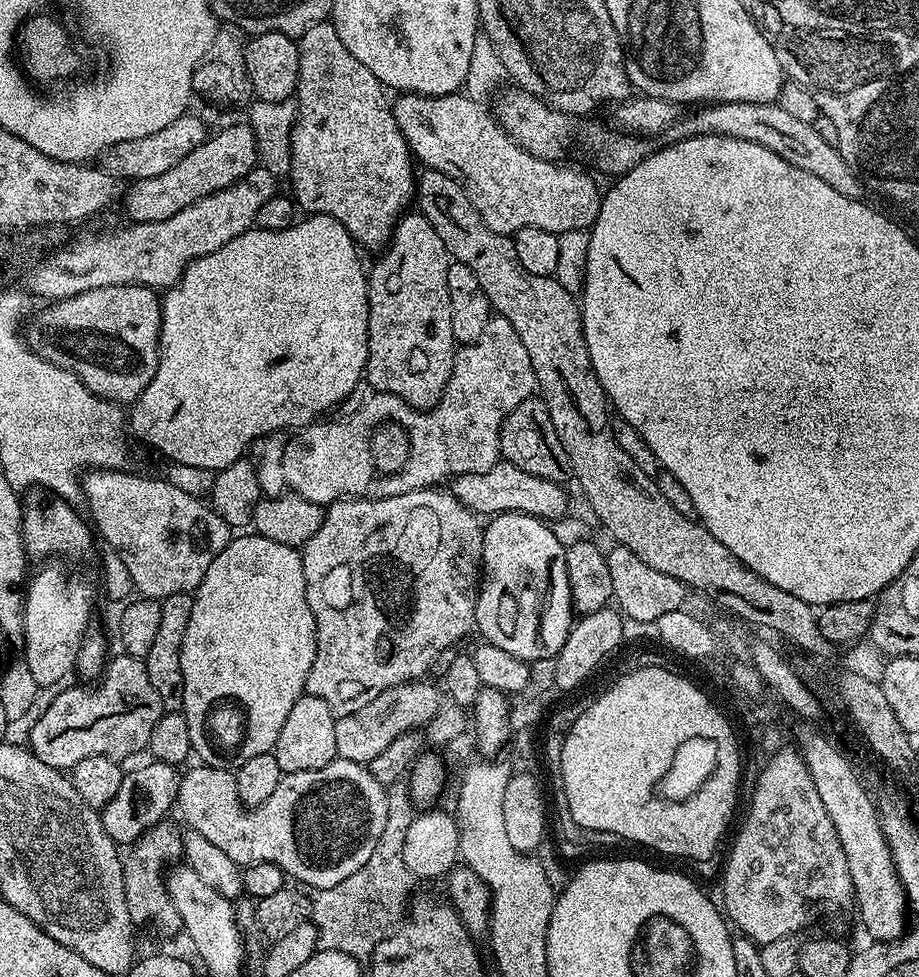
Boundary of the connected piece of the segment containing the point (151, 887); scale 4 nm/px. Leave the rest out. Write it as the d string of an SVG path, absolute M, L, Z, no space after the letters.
M161 822L155 824L150 830L146 830L140 836L140 839L135 844L131 845L129 854L127 853L124 860L124 889L126 890L126 910L130 910L130 918L133 925L153 924L156 928L161 928L164 932L172 932L181 927L180 915L174 910L172 899L168 893L168 885L166 883L166 871L164 867L167 864L175 865L184 854L184 837L181 829L176 829L169 822Z

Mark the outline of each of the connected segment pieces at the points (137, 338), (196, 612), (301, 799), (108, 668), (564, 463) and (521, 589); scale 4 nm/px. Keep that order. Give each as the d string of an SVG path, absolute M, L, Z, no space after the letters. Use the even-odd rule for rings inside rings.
M145 284L98 286L65 300L49 303L31 317L30 347L46 362L70 370L91 392L121 406L131 405L150 386L160 357L161 297Z
M249 534L249 536L233 535L228 545L210 562L210 570L206 570L206 578L196 587L192 597L194 610L190 610L190 626L186 626L186 638L182 638L182 682L184 683L184 707L182 709L186 722L190 726L190 742L197 761L204 757L204 740L200 740L200 712L208 708L208 700L212 696L224 696L224 692L232 692L232 696L244 696L248 700L248 708L252 708L252 736L248 736L248 744L244 744L244 756L250 758L257 754L266 754L275 749L278 734L282 734L282 726L290 715L294 702L305 695L306 678L310 674L310 666L314 666L316 653L316 615L310 610L310 602L306 598L306 578L304 577L304 557L297 549L282 546L282 542L270 542L270 538Z
M334 759L326 766L322 766L318 770L302 770L301 772L283 773L278 782L278 786L274 786L274 794L270 794L270 798L266 798L266 802L262 802L257 808L248 808L245 810L238 798L238 790L236 789L235 775L227 768L209 768L207 766L189 767L187 771L180 777L180 785L178 786L178 794L176 795L175 807L180 808L180 812L184 815L184 820L188 823L187 827L193 832L202 834L202 838L206 838L206 842L214 842L214 846L218 846L218 850L222 850L226 854L226 858L230 858L235 864L247 866L249 864L257 864L258 862L270 862L274 866L278 866L284 871L285 877L292 876L301 885L309 884L309 889L329 888L330 886L338 886L338 882L346 882L346 878L350 878L350 874L354 874L354 870L362 870L362 866L366 866L366 862L370 858L370 854L374 854L374 846L378 846L378 838L382 838L382 830L386 830L386 814L388 794L385 785L379 784L374 778L374 774L370 774L365 765L358 762L350 762L349 760Z
M113 655L105 663L95 686L67 688L54 698L42 718L30 730L27 747L32 749L46 766L71 770L82 758L105 756L124 762L135 752L143 753L150 742L150 730L154 722L164 715L162 698L150 683L143 659L138 656ZM100 684L100 685L99 685ZM96 687L97 688L92 688Z
M539 398L523 400L504 419L500 431L500 455L507 463L518 466L518 470L526 470L526 474L553 480L556 484L564 484L572 476L570 458L566 458L566 450L562 450L562 442L558 442L554 422L550 422L550 414Z
M501 512L499 516L493 516L487 521L484 528L484 558L482 561L482 579L480 590L476 594L476 623L475 627L480 628L480 632L485 641L496 647L501 647L507 653L514 655L515 658L525 662L533 662L538 659L550 659L559 654L562 646L566 646L566 638L570 634L574 623L574 609L572 606L572 591L570 582L566 574L566 544L560 541L554 533L551 532L549 525L543 520L533 516L524 516L520 512Z

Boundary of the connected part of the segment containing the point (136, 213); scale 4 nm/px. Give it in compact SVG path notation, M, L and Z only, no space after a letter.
M246 122L232 124L229 128L222 129L217 136L209 135L193 152L186 154L186 158L178 162L178 166L170 166L166 174L158 178L131 181L122 200L122 205L128 211L127 219L145 224L174 218L178 210L186 210L186 206L238 182L246 174L250 174L250 170L257 167L257 164L256 139L252 127Z

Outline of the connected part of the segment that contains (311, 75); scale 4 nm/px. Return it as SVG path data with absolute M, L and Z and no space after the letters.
M331 22L315 24L298 38L298 82L294 99L296 124L292 128L291 195L305 213L333 216L361 249L383 250L392 239L396 221L409 211L416 194L417 173L412 172L414 157L392 113L386 89L338 38Z

